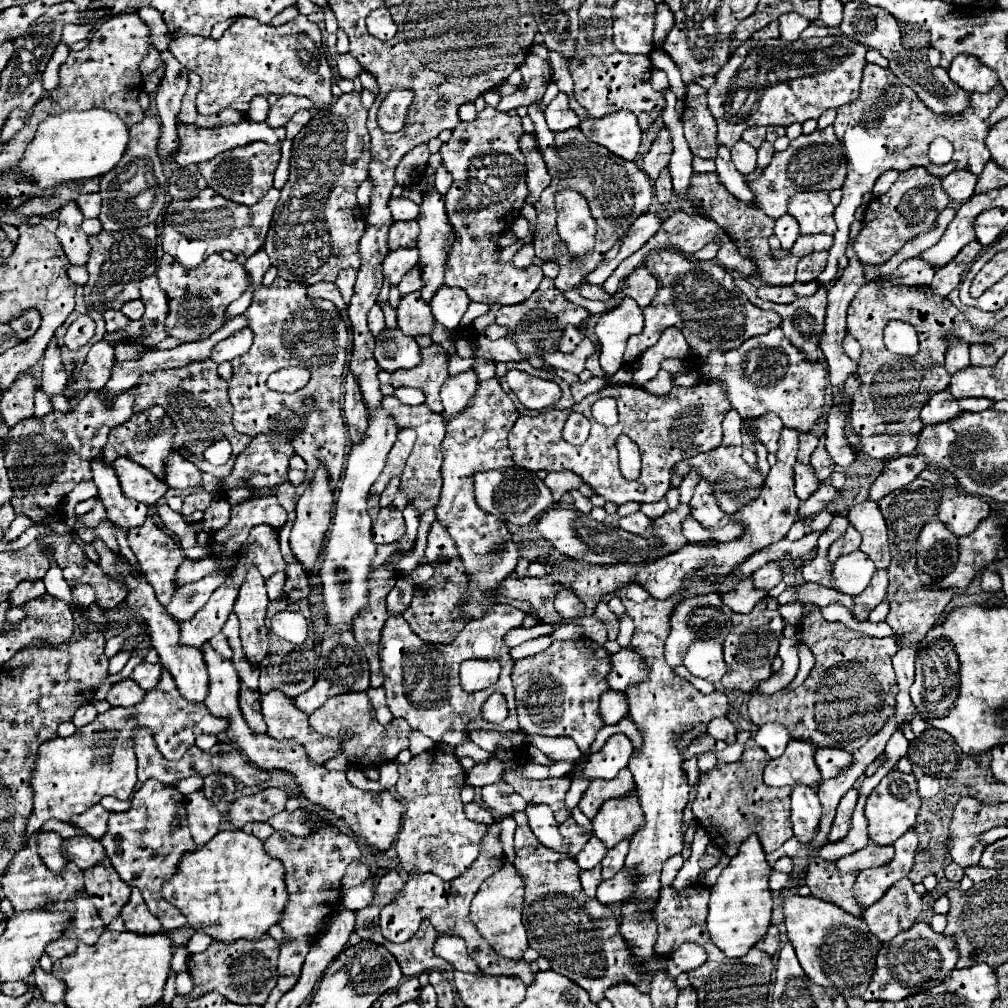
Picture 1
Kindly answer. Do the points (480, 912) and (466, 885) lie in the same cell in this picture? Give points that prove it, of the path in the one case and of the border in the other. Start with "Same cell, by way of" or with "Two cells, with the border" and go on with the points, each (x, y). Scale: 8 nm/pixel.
Two cells, with the border (502, 868), (499, 868), (497, 872), (489, 876), (481, 884), (473, 901), (470, 903), (469, 912), (471, 922), (473, 922), (479, 934), (494, 950)

